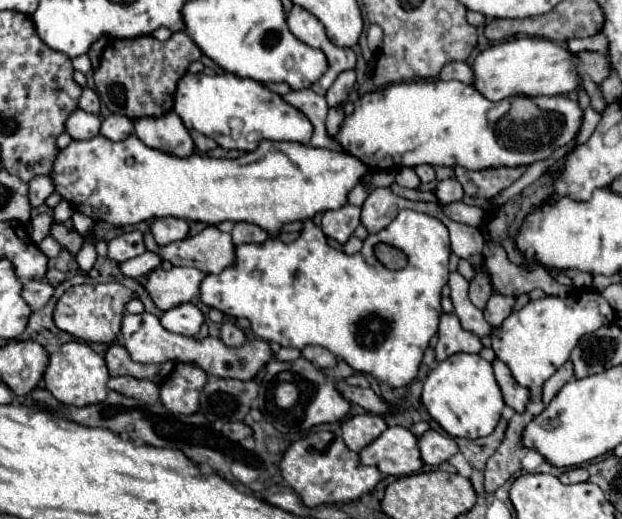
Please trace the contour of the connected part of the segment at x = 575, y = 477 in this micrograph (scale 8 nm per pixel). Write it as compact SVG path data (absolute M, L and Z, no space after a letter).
M576 467L576 469L570 469L570 471L564 471L560 475L560 481L562 483L582 483L588 479L588 471L584 467Z

